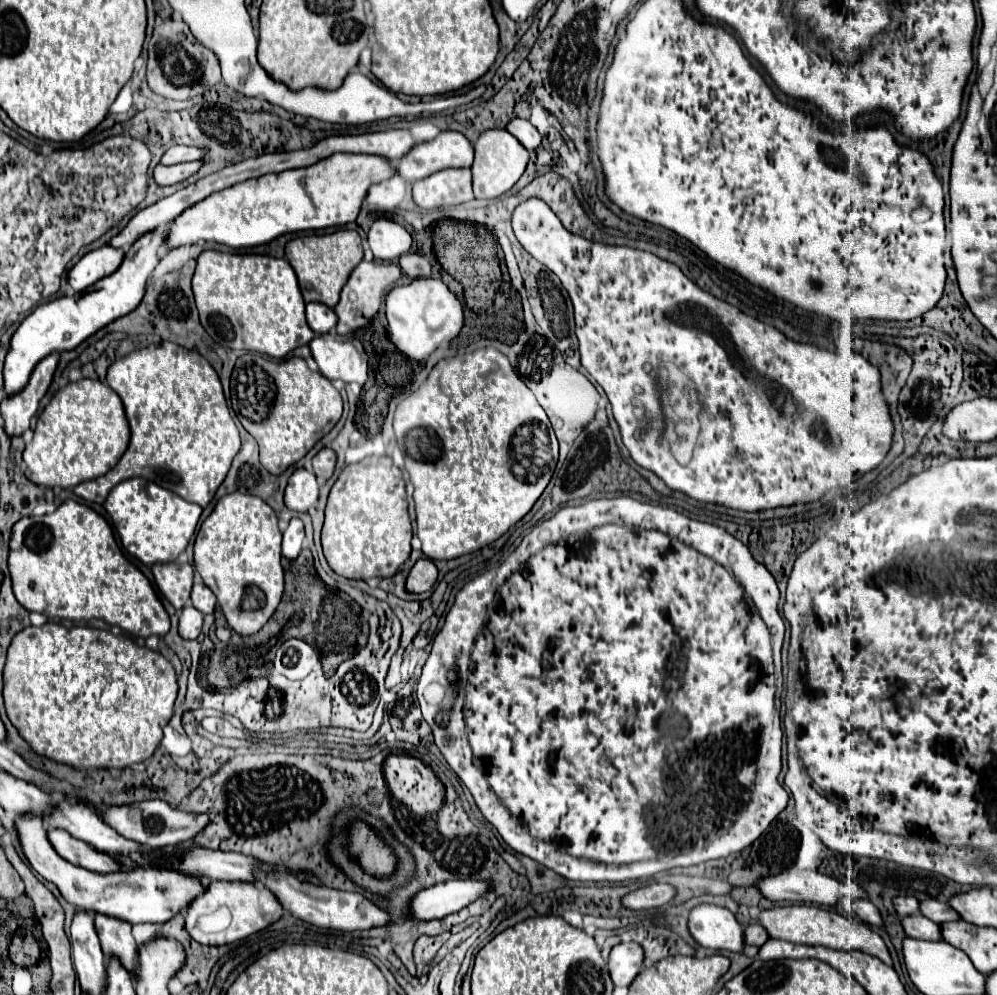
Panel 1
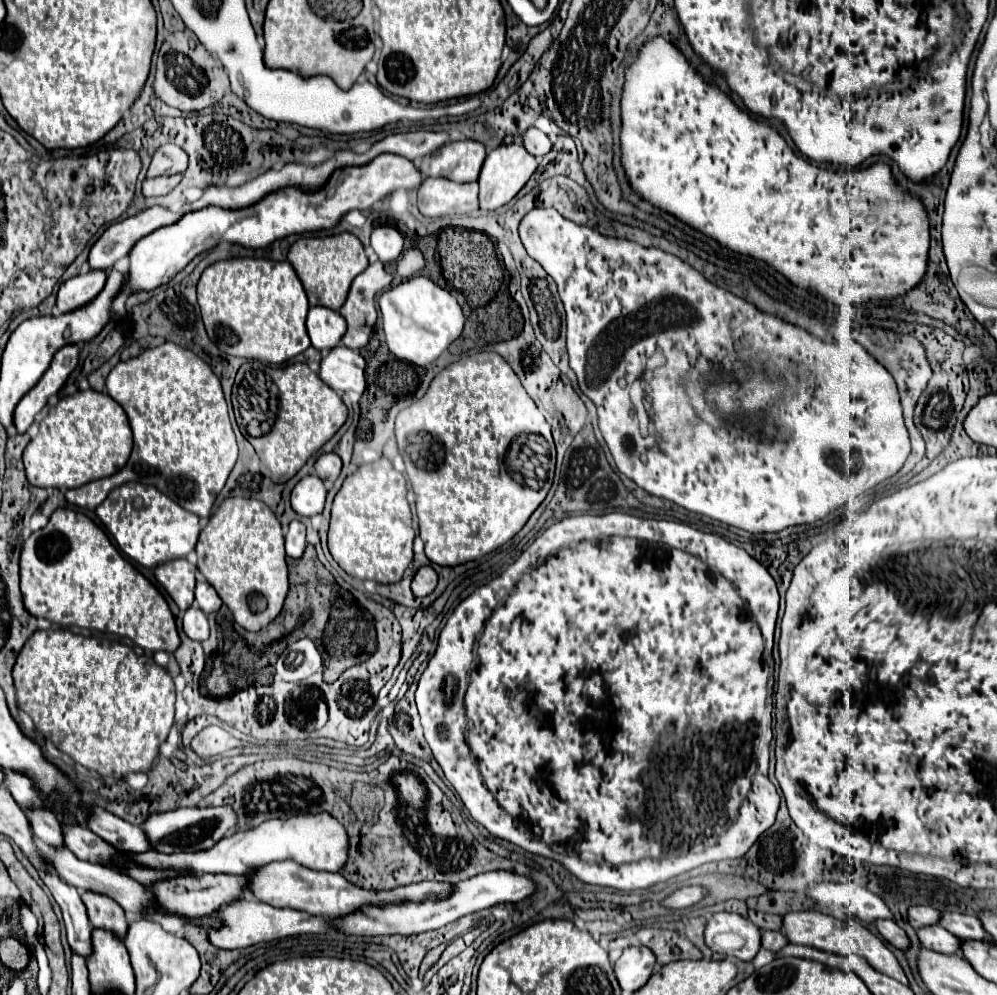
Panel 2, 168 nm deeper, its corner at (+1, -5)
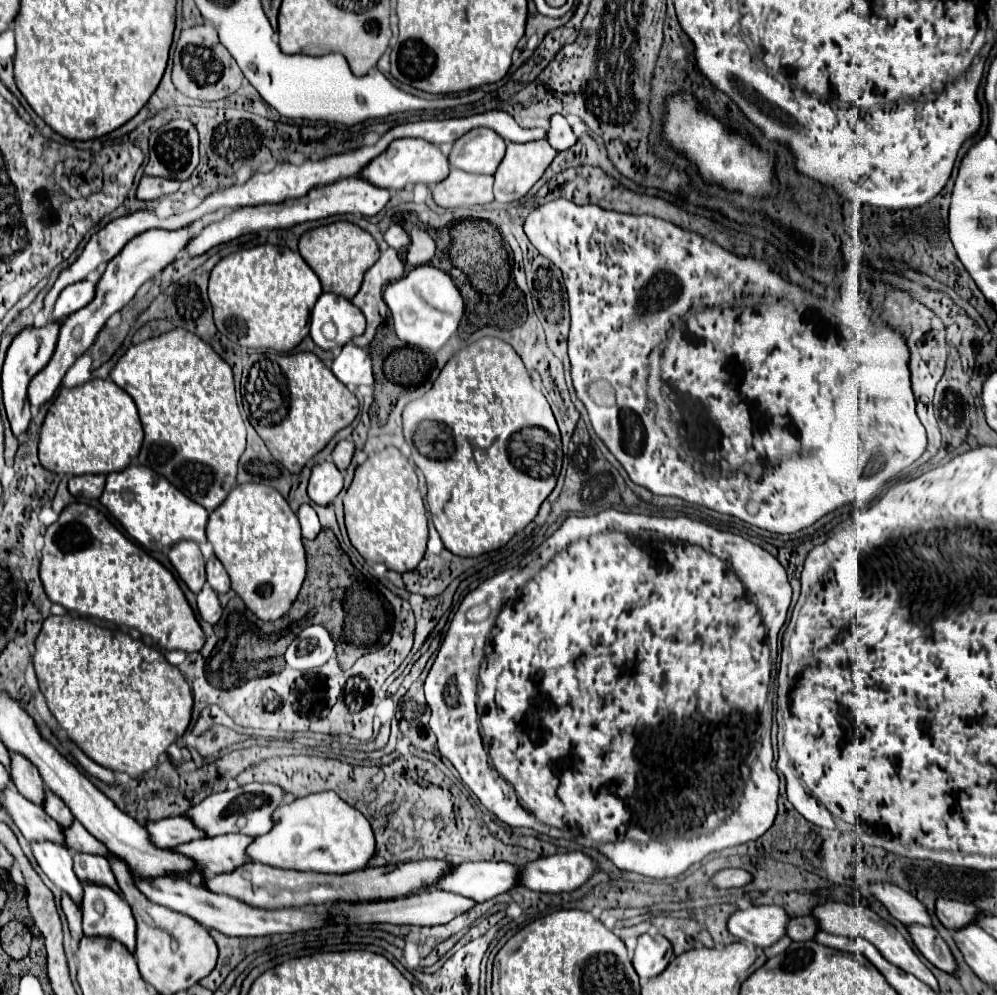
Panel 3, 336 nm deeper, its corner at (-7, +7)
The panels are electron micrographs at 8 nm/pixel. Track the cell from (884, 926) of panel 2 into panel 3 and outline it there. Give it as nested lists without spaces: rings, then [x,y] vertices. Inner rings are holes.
[[[912,924],[912,926],[906,926],[906,928],[912,936],[912,942],[916,944],[916,948],[924,954],[924,958],[928,962],[932,962],[936,968],[940,968],[944,972],[956,970],[954,958],[948,950],[946,942],[940,938],[940,934],[934,928],[926,928],[922,924]]]

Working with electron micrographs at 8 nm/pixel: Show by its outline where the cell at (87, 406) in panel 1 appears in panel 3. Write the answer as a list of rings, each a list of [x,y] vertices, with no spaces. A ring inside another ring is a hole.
[[[92,378],[76,388],[60,388],[40,432],[40,464],[54,474],[110,474],[130,466],[142,446],[142,424],[134,400],[112,380]]]

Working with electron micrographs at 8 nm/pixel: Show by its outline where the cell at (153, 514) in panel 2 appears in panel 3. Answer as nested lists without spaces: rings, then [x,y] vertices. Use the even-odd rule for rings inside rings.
[[[130,464],[122,472],[108,474],[100,502],[122,524],[122,528],[150,552],[160,552],[164,548],[174,546],[180,540],[206,542],[206,508],[186,498],[162,474],[156,474],[146,466]]]

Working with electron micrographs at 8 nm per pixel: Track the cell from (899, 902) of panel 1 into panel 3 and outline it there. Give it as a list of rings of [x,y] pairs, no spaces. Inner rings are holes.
[[[938,898],[934,912],[936,912],[938,920],[942,922],[942,926],[946,926],[948,930],[958,930],[966,924],[972,924],[976,920],[976,916],[980,914],[980,910],[974,908],[972,904],[956,902],[950,898]]]

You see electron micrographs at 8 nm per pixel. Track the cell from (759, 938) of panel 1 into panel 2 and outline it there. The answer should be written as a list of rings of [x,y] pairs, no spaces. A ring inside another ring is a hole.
[[[764,932],[762,934],[762,948],[766,948],[766,950],[780,952],[786,944],[788,944],[788,938],[782,932]]]

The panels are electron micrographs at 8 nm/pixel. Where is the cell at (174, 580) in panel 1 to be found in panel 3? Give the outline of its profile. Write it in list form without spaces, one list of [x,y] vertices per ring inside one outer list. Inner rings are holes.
[[[178,542],[170,548],[168,558],[174,566],[174,570],[178,572],[178,576],[182,578],[182,582],[194,592],[198,594],[206,582],[206,572],[204,572],[204,558],[202,552],[198,548],[196,542]]]

